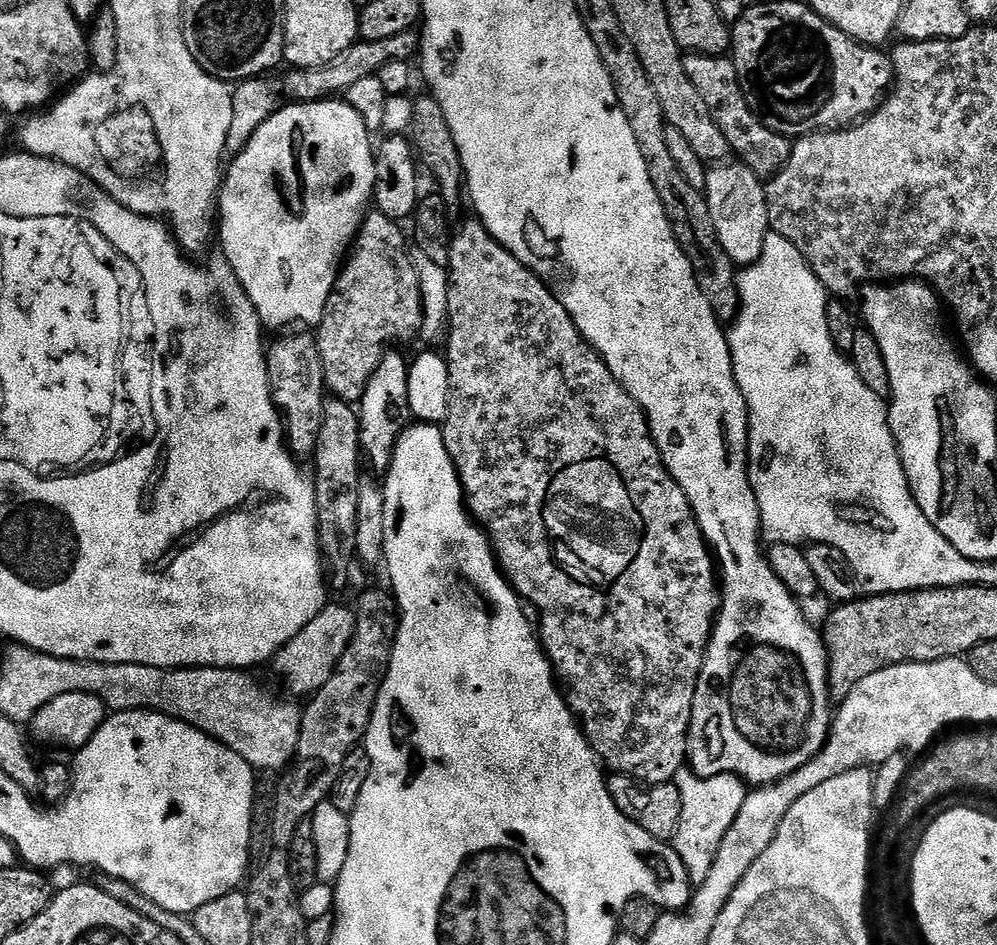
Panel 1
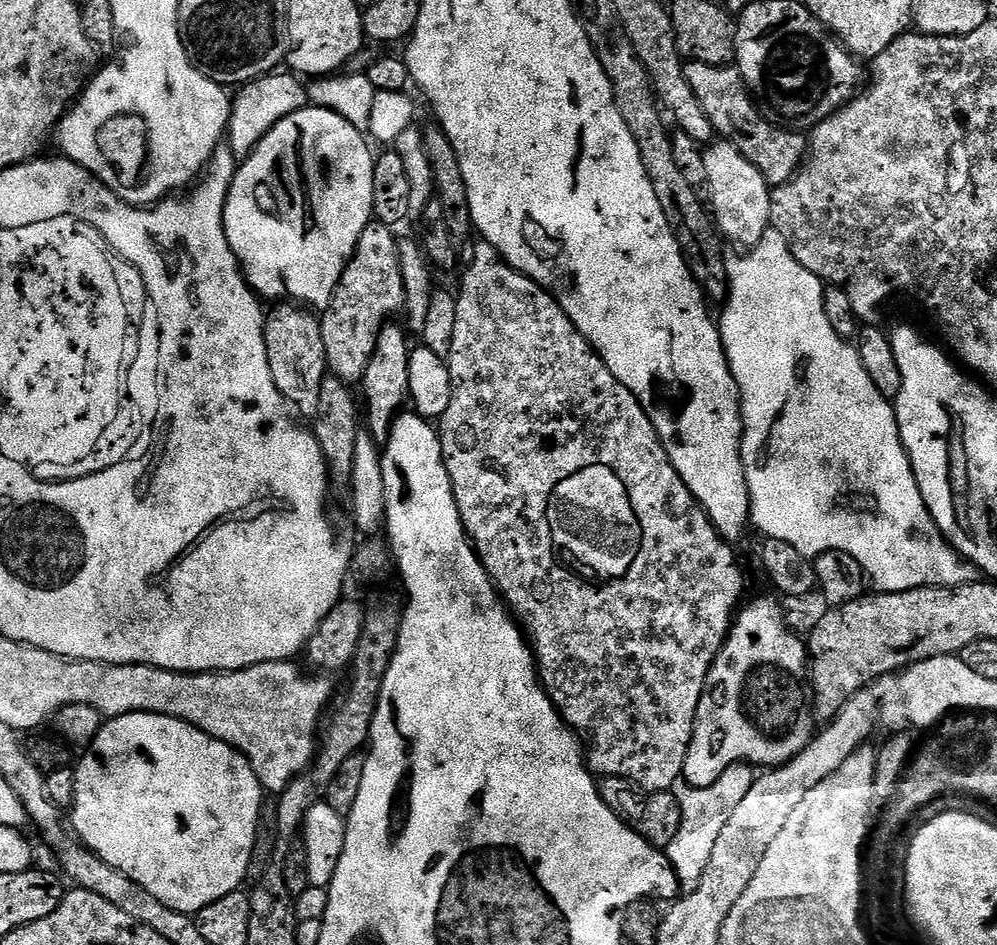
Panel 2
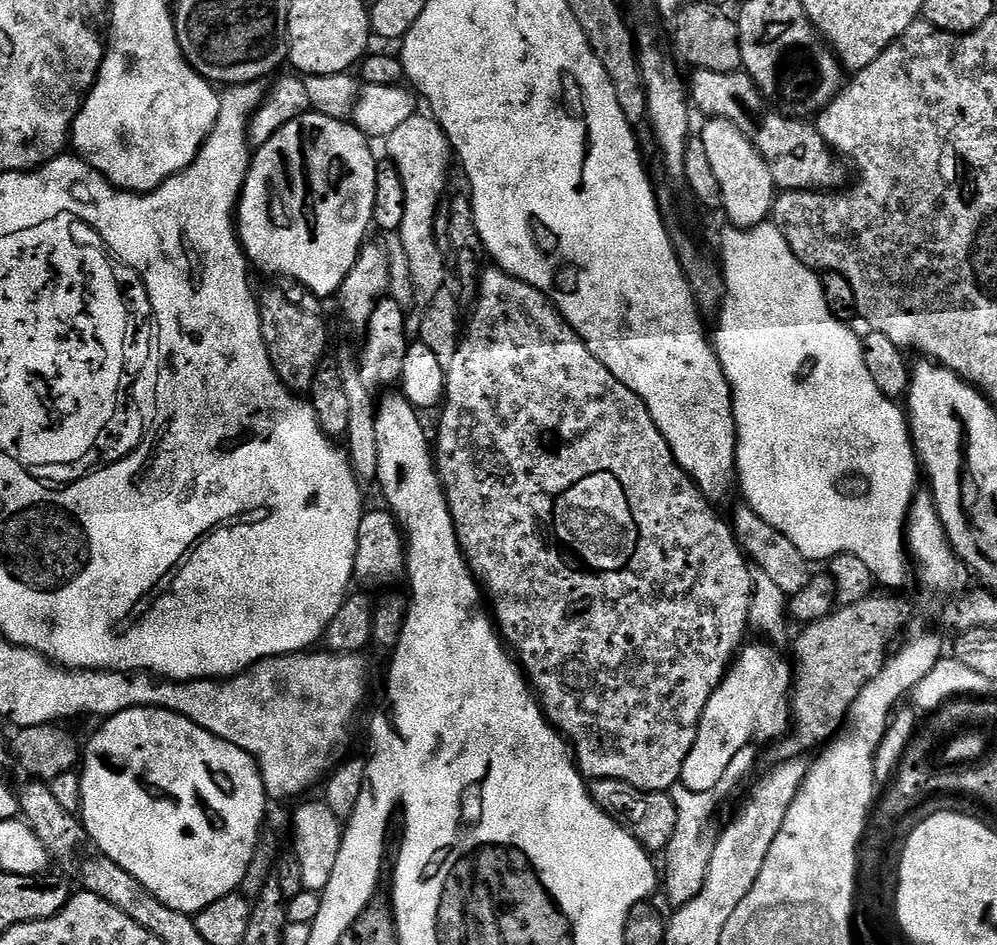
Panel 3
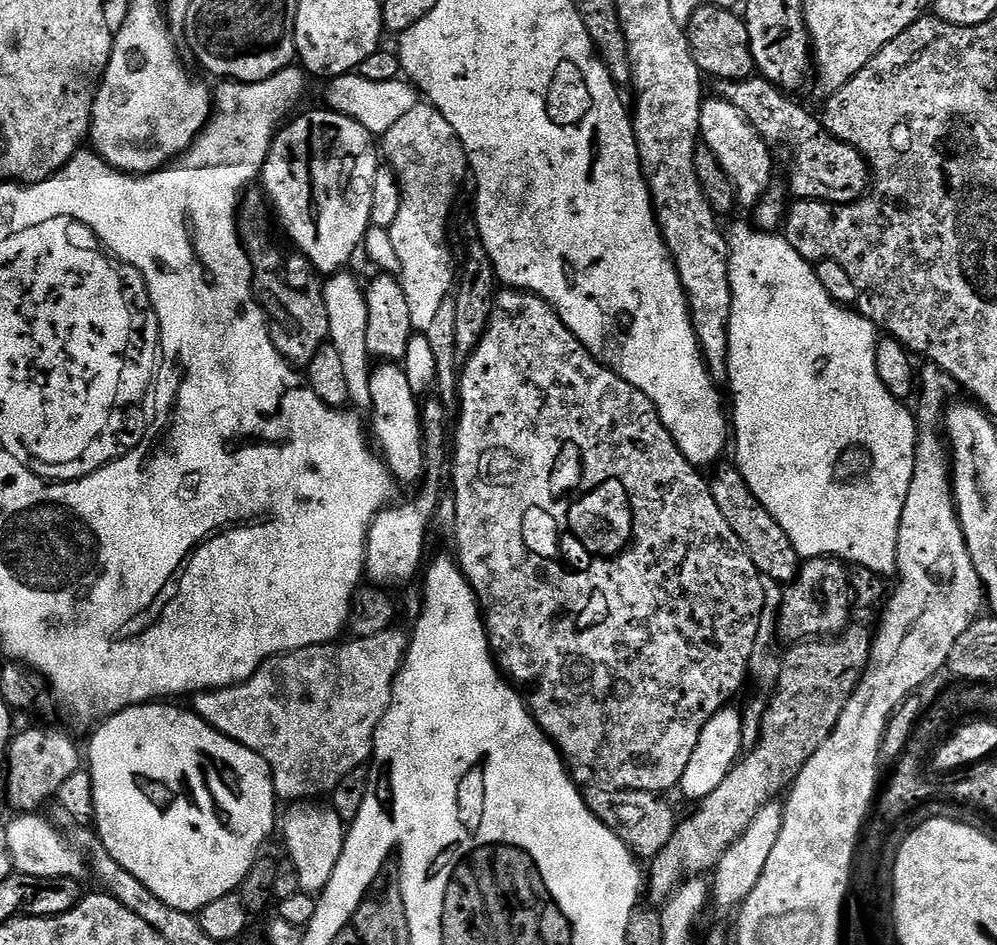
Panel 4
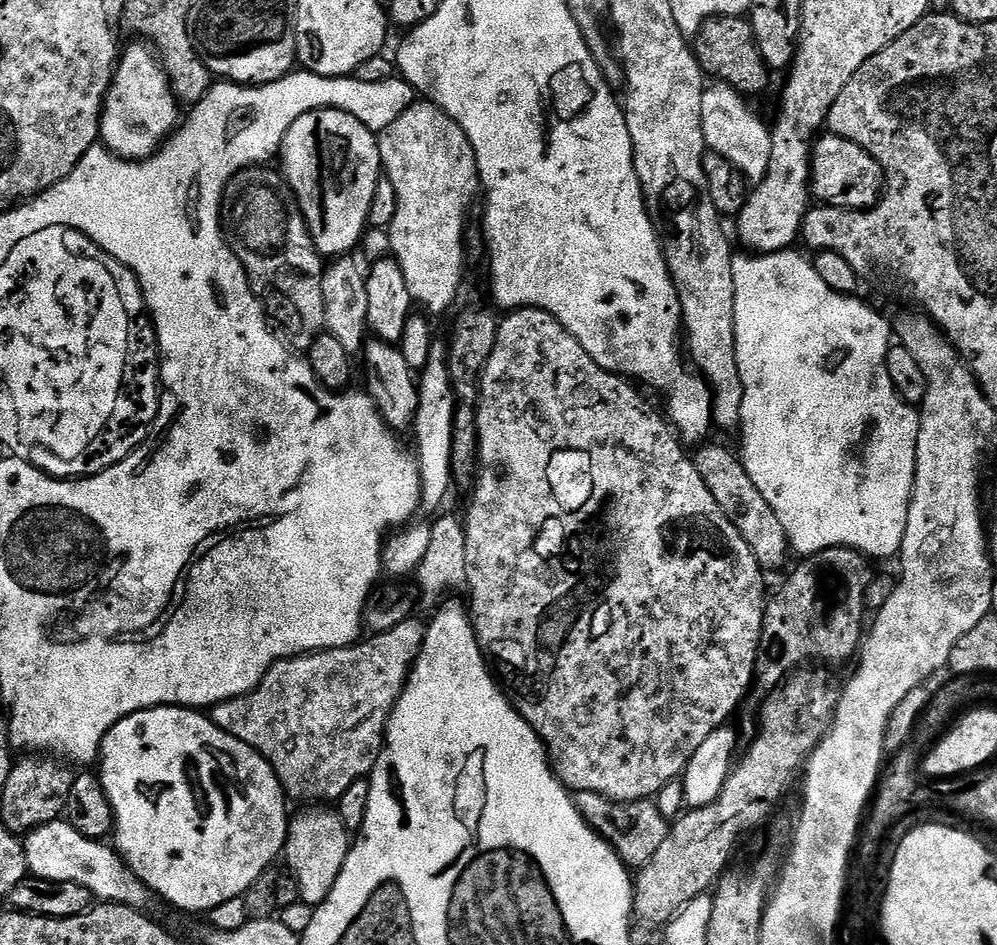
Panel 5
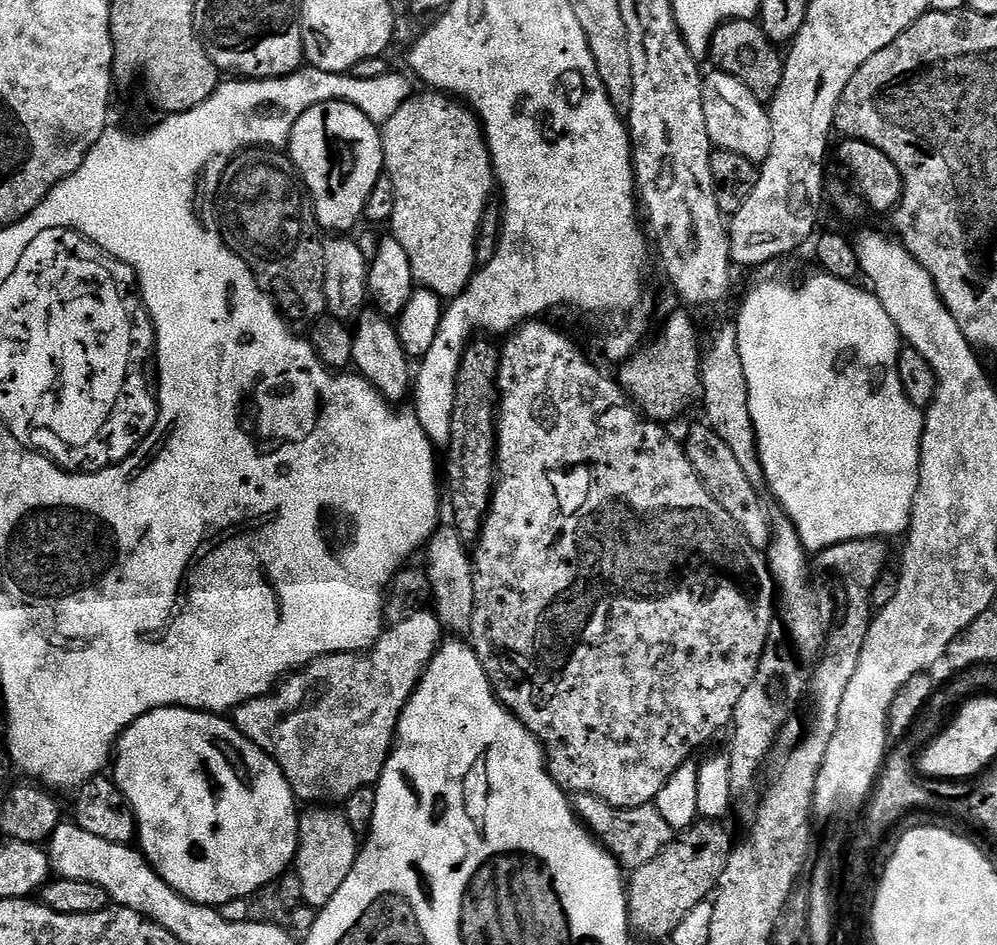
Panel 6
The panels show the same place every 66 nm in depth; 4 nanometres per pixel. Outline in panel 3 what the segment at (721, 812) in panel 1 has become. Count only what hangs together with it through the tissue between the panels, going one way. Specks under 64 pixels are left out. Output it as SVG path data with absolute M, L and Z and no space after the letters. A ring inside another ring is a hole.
M757 743L742 746L733 761L726 766L725 773L710 791L692 791L684 784L675 784L668 793L678 810L678 823L674 834L664 851L666 858L666 894L671 907L677 908L690 902L701 892L705 884L706 872L716 845L717 831L714 830L714 816L718 806L722 805L755 770L761 748Z

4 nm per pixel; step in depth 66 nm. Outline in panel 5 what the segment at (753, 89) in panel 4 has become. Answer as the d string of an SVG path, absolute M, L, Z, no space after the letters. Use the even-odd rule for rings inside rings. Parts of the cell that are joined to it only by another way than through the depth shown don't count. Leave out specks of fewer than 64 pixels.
M820 134L812 146L810 192L821 205L845 210L873 208L884 195L884 171L879 162L862 146L841 136Z

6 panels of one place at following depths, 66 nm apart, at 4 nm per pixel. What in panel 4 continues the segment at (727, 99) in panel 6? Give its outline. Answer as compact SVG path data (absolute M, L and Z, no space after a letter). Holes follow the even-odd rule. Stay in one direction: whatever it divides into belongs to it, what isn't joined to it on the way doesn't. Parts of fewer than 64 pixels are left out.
M715 98L705 99L700 105L700 139L718 158L722 170L730 178L736 191L737 205L742 209L755 209L764 198L765 192L772 184L772 152L773 149L756 133L754 126L742 112L729 100Z

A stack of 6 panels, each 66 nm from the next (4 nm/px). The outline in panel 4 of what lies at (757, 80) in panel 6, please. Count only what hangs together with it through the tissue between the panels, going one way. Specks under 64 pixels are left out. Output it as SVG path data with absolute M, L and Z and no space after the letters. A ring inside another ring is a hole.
M702 6L686 25L690 54L705 77L713 76L716 82L726 80L746 80L756 72L756 63L750 54L750 38L746 34L743 15L730 8ZM736 15L736 16L735 16Z

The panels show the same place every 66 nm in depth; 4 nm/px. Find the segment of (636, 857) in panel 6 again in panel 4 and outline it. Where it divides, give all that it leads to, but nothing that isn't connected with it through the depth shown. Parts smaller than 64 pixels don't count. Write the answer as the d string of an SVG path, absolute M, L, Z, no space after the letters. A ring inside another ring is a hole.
M598 784L587 785L583 789L584 801L586 806L600 819L611 832L618 834L618 838L627 848L632 851L632 855L641 861L650 862L660 851L666 846L666 842L670 842L670 838L674 834L678 823L678 815L667 804L663 795L654 792L643 792L642 790L619 790L611 786L601 786Z

